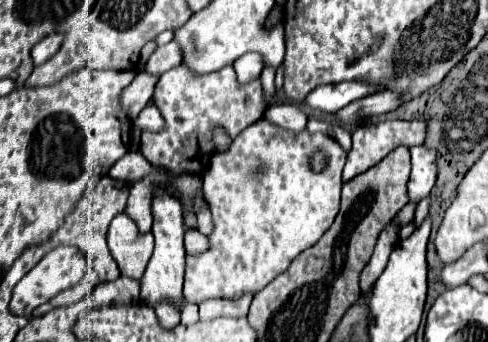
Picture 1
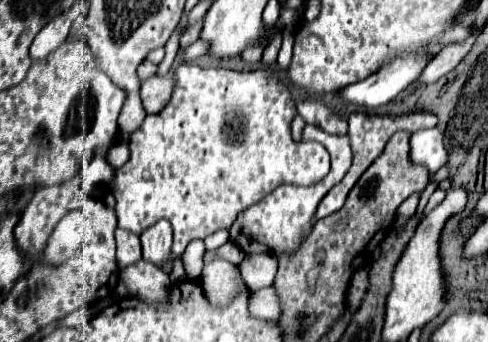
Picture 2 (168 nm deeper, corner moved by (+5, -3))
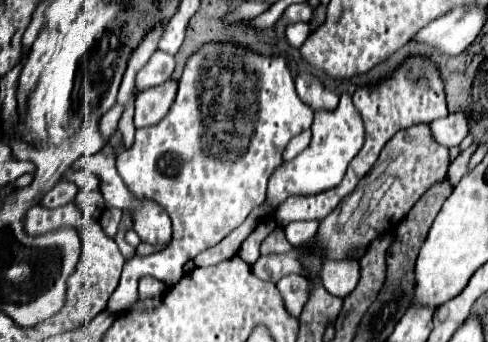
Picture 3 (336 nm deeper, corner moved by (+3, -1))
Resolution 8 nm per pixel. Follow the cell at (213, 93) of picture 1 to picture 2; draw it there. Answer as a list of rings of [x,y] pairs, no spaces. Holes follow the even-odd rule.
[[[179,65],[177,69],[177,85],[175,85],[175,93],[171,97],[171,101],[167,103],[167,107],[157,113],[157,115],[147,115],[143,125],[131,135],[129,141],[129,161],[119,167],[115,171],[115,177],[111,181],[111,193],[115,197],[115,213],[117,213],[117,227],[121,229],[129,229],[129,231],[137,231],[137,229],[147,229],[149,225],[153,225],[159,219],[167,219],[173,229],[173,247],[171,247],[171,255],[165,263],[159,265],[161,271],[171,273],[173,269],[173,261],[177,257],[181,257],[181,253],[185,251],[185,247],[193,241],[193,239],[205,239],[207,235],[227,229],[233,225],[233,221],[237,219],[237,215],[245,209],[249,209],[251,205],[255,205],[257,201],[261,201],[265,195],[269,195],[273,189],[277,189],[283,183],[295,183],[295,185],[313,185],[317,183],[321,177],[325,177],[330,171],[330,155],[327,150],[319,143],[312,141],[295,142],[291,139],[291,121],[295,119],[297,111],[295,111],[295,101],[289,93],[289,89],[281,83],[279,75],[275,71],[267,71],[267,69],[257,69],[257,71],[229,71],[229,69],[221,69],[221,67],[197,67],[197,65]]]

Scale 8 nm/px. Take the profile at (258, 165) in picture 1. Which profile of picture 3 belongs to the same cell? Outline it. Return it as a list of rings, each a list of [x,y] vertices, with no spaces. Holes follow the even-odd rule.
[[[347,93],[341,95],[339,107],[335,111],[315,113],[311,132],[312,138],[308,148],[291,161],[284,162],[271,175],[267,201],[265,201],[271,209],[277,209],[285,199],[293,195],[297,197],[315,195],[315,193],[337,187],[345,177],[347,165],[363,147],[363,123]]]

